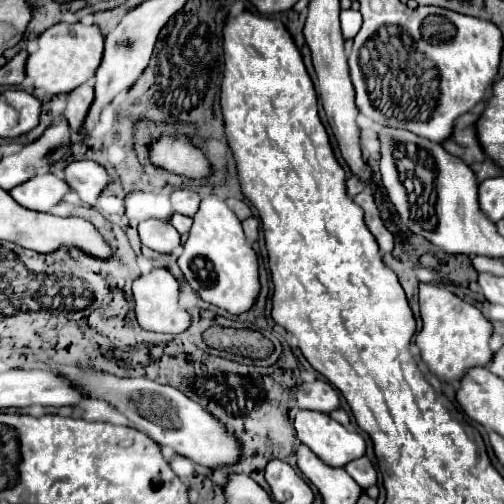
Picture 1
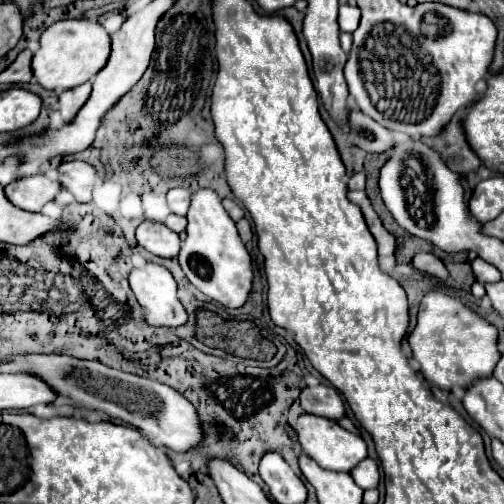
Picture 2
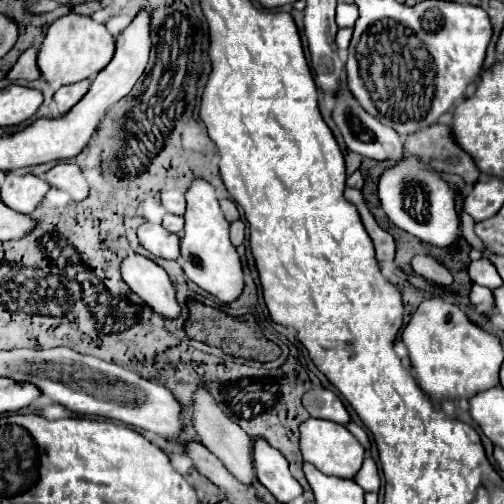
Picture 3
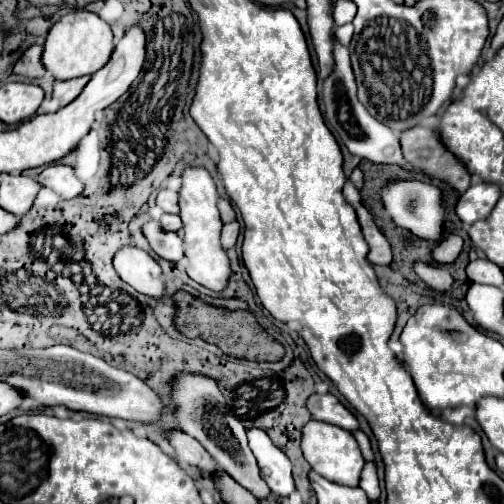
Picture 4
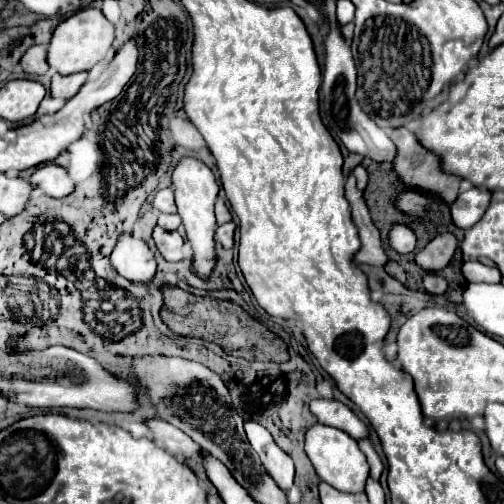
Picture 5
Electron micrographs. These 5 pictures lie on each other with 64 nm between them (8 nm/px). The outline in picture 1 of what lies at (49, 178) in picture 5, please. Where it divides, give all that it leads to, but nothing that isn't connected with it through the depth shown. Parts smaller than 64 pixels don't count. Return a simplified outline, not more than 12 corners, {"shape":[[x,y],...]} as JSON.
{"shape":[[74,160],[64,168],[66,184],[94,204],[110,182],[96,162]]}

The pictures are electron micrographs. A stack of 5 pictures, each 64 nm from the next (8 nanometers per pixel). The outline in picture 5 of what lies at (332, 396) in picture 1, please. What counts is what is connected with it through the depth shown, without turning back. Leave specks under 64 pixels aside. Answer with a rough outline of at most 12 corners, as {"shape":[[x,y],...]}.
{"shape":[[312,400],[310,410],[324,426],[354,440],[368,426],[338,400]]}

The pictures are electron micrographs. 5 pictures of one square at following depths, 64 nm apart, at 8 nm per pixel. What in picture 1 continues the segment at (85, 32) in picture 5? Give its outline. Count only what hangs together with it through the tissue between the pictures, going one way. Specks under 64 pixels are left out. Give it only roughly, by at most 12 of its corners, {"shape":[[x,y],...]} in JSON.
{"shape":[[56,24],[26,74],[44,92],[72,92],[96,74],[98,26]]}

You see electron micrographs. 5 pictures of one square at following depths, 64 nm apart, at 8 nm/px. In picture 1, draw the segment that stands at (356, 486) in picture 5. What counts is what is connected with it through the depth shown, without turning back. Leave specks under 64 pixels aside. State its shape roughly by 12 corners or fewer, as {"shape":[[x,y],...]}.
{"shape":[[300,410],[298,440],[332,468],[366,454],[328,414]]}

